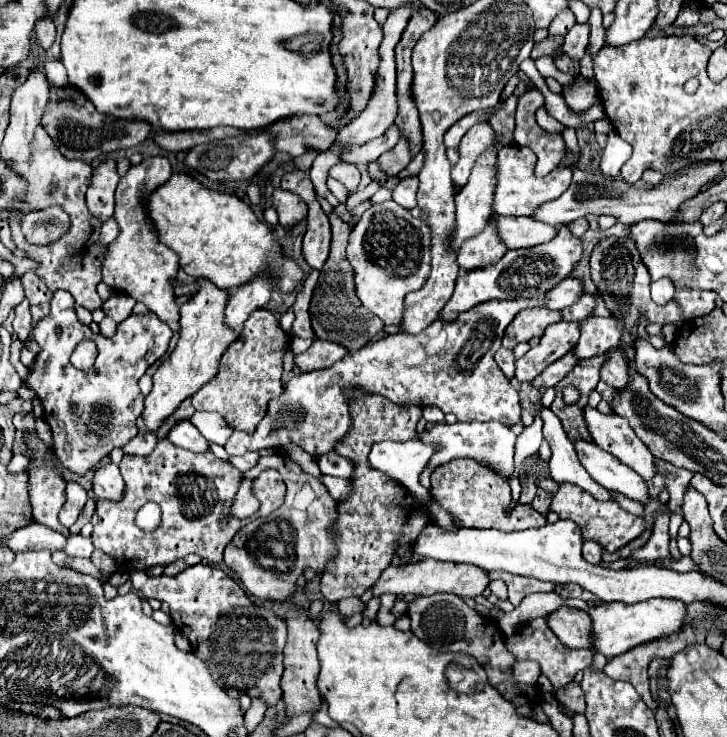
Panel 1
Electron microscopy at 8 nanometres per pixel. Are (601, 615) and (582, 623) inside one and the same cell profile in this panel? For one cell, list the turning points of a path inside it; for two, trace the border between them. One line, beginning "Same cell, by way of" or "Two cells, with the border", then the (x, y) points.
Two cells, with the border (588, 612), (592, 617), (593, 651)

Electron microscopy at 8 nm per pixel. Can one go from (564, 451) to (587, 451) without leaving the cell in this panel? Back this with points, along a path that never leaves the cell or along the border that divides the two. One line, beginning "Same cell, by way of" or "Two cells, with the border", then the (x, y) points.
Two cells, with the border (574, 443), (578, 458), (586, 472), (600, 486), (611, 492)

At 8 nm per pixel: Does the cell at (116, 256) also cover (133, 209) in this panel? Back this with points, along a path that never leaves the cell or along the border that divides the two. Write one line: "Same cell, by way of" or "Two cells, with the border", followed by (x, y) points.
Same cell, by way of (129, 233)

